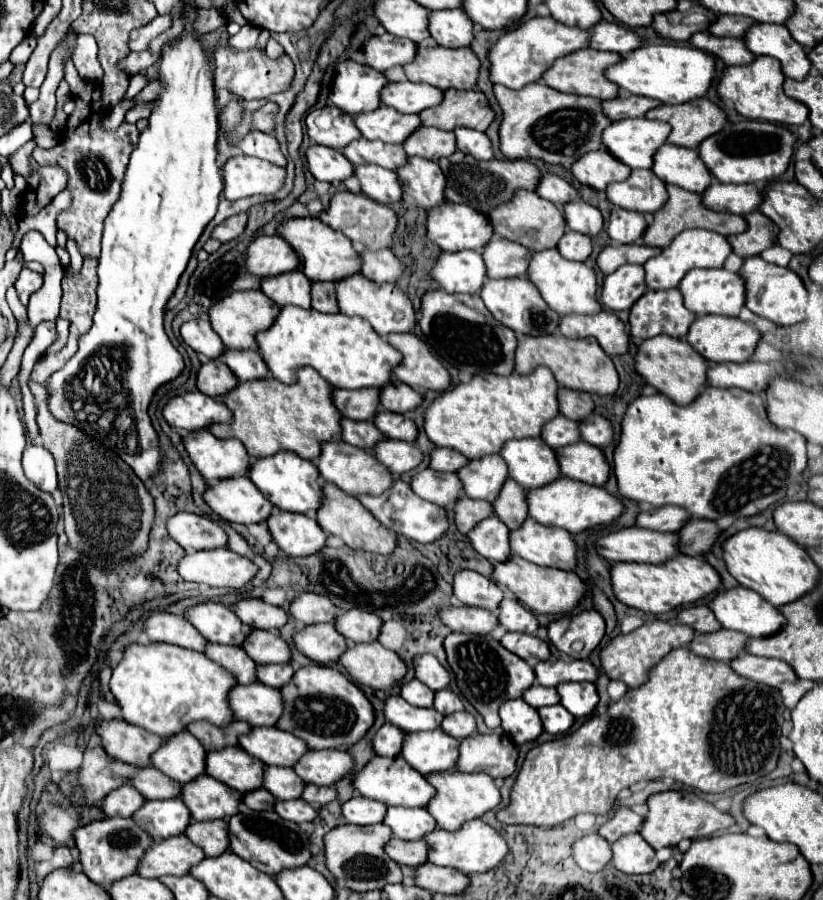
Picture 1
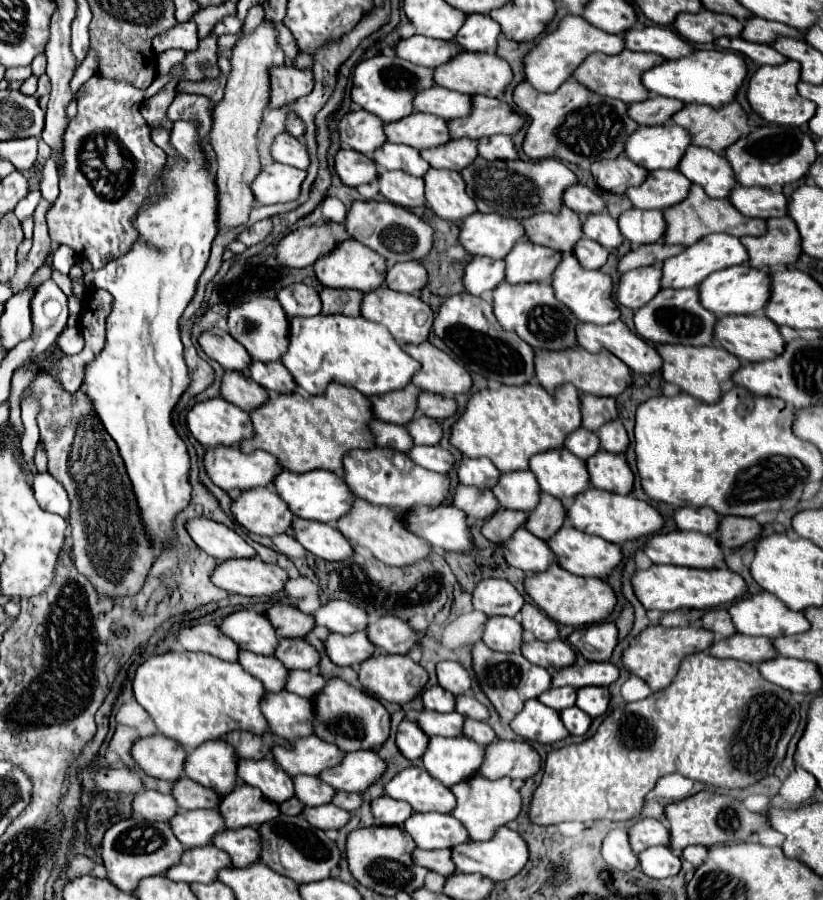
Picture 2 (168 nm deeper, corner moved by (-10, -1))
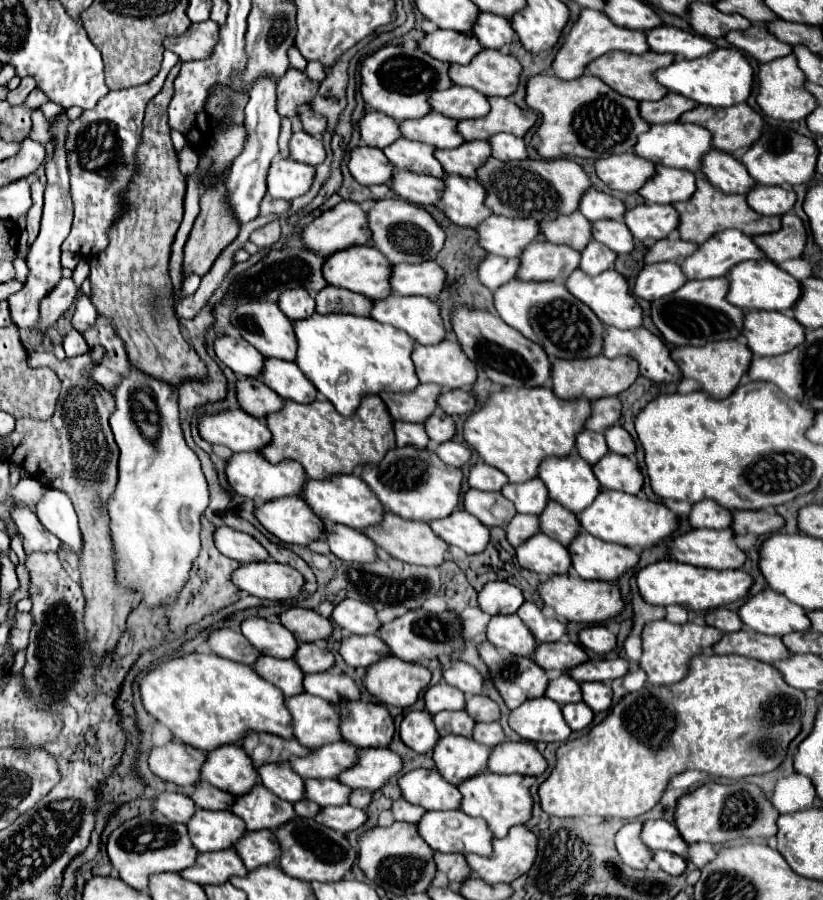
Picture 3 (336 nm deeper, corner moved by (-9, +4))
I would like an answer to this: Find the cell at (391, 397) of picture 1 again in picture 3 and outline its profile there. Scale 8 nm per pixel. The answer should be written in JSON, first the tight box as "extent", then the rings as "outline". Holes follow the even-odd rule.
{"extent":[437,390,475,414],"outline":[[[449,390],[443,392],[437,400],[439,408],[443,408],[443,412],[447,414],[469,414],[475,408],[475,398],[469,390]]]}

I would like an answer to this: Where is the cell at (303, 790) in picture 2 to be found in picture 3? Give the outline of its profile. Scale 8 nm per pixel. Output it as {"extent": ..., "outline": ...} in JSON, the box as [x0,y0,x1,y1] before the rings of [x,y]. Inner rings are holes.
{"extent":[305,780,351,806],"outline":[[[305,780],[305,798],[317,802],[319,806],[341,806],[347,804],[351,788],[339,784],[337,780]]]}

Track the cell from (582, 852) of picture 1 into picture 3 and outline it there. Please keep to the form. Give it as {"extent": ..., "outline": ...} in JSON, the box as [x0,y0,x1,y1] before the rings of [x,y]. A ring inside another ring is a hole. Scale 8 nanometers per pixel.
{"extent":[615,820,651,870],"outline":[[[639,820],[627,822],[627,824],[615,834],[615,848],[617,848],[621,860],[623,860],[627,866],[645,870],[647,864],[651,862],[651,852],[649,852],[647,846],[639,840],[639,832],[641,832],[641,822],[639,822]]]}

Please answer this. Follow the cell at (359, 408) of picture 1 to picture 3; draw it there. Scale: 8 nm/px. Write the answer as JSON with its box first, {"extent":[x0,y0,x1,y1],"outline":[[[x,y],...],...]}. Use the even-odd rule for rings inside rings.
{"extent":[381,384,441,422],"outline":[[[419,384],[411,392],[381,392],[381,400],[387,404],[389,414],[393,420],[403,422],[425,422],[427,416],[437,406],[437,396],[441,394],[441,388],[437,384]]]}

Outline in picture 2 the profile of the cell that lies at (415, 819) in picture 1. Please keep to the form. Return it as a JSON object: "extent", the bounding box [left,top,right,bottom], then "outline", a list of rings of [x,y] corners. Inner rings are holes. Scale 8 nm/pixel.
{"extent":[404,813,470,849],"outline":[[[414,813],[404,829],[412,835],[420,849],[452,849],[454,845],[468,843],[470,835],[464,825],[452,815],[442,813]]]}

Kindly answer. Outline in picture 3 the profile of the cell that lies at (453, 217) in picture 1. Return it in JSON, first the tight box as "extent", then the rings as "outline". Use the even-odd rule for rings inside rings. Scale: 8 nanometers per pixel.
{"extent":[477,214,539,258],"outline":[[[491,214],[477,226],[479,246],[489,254],[515,258],[519,252],[537,238],[539,228],[535,220],[505,218]]]}

